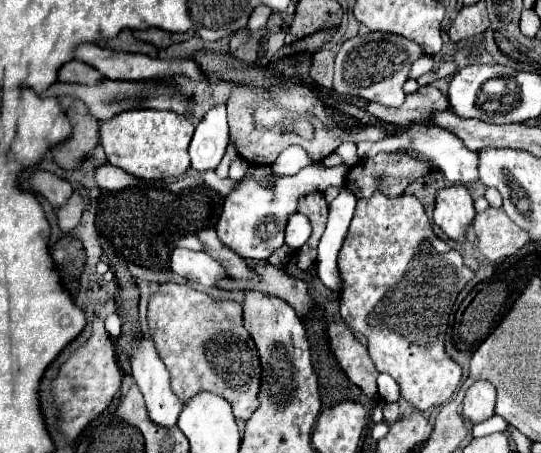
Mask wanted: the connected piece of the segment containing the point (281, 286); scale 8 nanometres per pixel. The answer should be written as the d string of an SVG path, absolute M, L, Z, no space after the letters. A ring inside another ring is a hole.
M271 263L249 265L249 269L253 269L253 273L257 273L257 279L237 281L233 277L223 277L221 281L217 281L217 285L223 289L241 289L241 291L259 289L263 293L275 295L275 297L287 301L297 311L299 317L305 317L305 313L311 309L313 301L307 293L307 285L301 279L289 277L283 269L279 269Z

